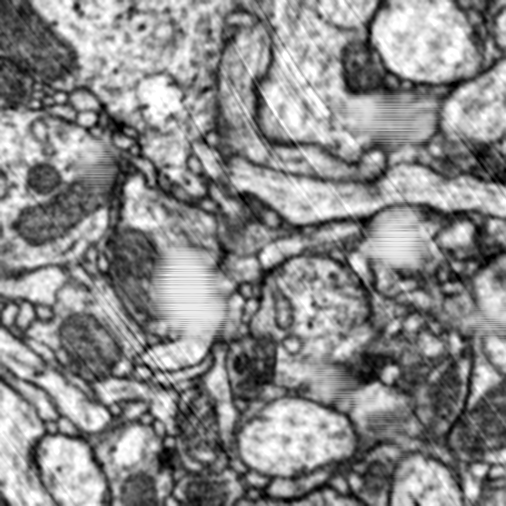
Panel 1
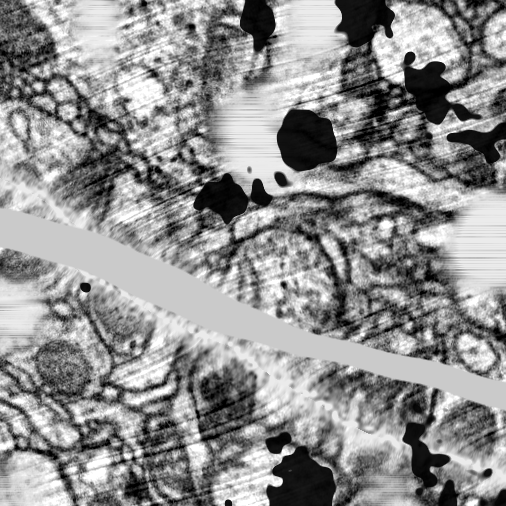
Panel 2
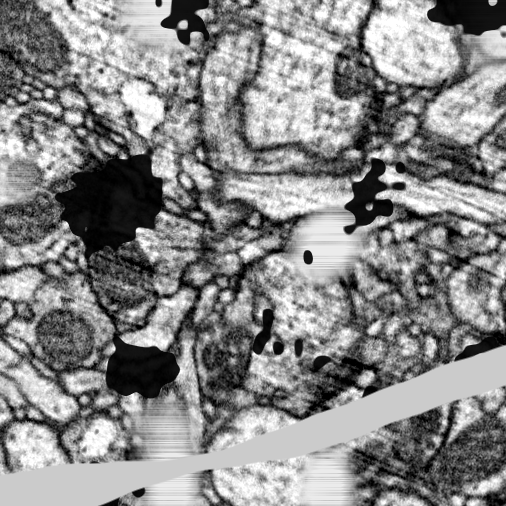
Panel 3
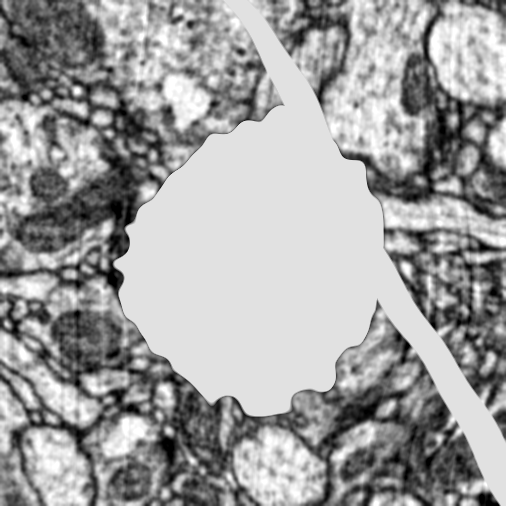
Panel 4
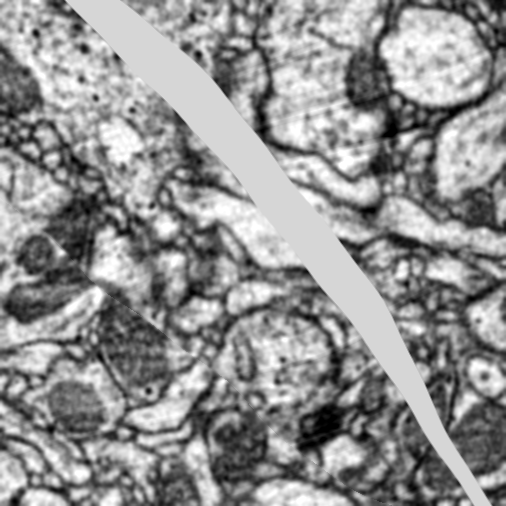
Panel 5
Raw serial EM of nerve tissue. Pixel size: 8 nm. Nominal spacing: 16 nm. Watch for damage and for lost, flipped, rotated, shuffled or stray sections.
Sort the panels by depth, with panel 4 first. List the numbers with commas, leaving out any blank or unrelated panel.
4, 3, 1, 2, 5

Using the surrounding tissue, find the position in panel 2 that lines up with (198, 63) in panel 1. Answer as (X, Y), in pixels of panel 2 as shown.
(178, 57)

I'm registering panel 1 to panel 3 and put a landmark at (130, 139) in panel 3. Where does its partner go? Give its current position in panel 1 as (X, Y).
(142, 130)

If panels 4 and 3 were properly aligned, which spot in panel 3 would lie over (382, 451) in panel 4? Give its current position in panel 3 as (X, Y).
(382, 450)

